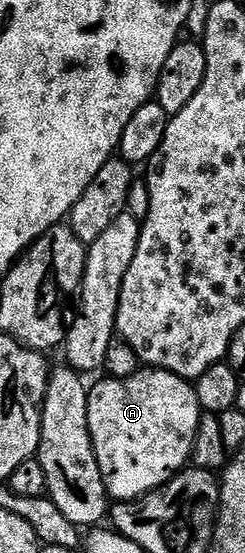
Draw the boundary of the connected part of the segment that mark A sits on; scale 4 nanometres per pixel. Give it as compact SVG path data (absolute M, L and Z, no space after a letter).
M142 367L127 379L108 375L102 378L97 386L89 389L87 403L87 423L91 431L91 443L95 447L95 459L99 459L99 471L110 498L114 502L133 501L158 489L160 485L166 485L190 464L203 410L196 388L186 378L166 369Z

